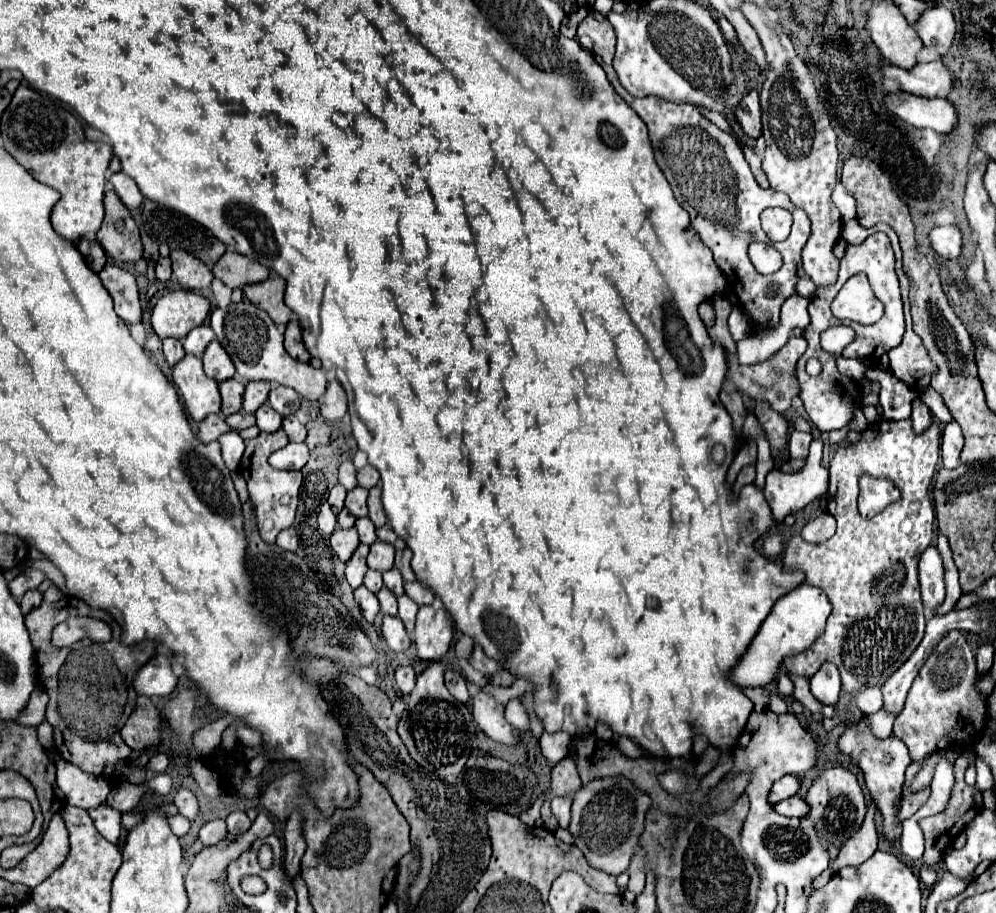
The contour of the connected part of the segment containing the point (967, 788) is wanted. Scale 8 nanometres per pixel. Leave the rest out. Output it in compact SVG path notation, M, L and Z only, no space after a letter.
M963 755L957 757L957 761L955 761L957 785L953 789L949 807L945 809L943 815L934 815L920 821L925 837L923 863L927 867L935 867L941 861L943 851L951 845L951 841L957 837L957 833L961 833L967 827L967 823L971 823L973 817L977 815L973 795L979 793L979 789L965 783L963 775L965 775L966 768L965 757Z

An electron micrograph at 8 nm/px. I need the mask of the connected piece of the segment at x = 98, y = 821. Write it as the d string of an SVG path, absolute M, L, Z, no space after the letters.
M103 803L103 805L99 805L97 809L91 809L89 815L91 815L97 831L99 831L107 841L115 843L115 841L119 839L119 835L121 835L121 813L119 813L119 811L115 811L115 809L111 809L109 805Z

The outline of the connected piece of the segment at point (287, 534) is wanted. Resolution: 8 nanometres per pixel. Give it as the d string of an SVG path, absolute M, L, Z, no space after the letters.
M289 527L289 529L281 531L281 533L277 535L277 545L279 545L279 547L283 547L285 551L295 551L295 549L297 549L297 545L299 545L299 537L297 537L295 529L293 529L293 527Z

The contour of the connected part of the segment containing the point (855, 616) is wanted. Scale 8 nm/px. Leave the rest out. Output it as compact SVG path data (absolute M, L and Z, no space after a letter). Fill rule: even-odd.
M911 419L905 421L879 421L869 425L863 431L863 441L859 443L841 443L829 467L829 497L827 511L837 519L837 533L819 545L811 545L803 541L803 537L793 537L783 555L783 567L787 571L803 571L805 585L819 587L829 597L833 611L827 619L827 627L817 641L793 655L785 657L783 667L795 675L813 677L821 663L831 661L837 665L843 681L843 689L847 693L859 691L863 685L879 685L889 675L893 675L913 653L913 649L921 643L925 631L923 603L917 581L917 561L921 553L933 539L933 521L935 509L929 493L929 485L935 475L935 467L939 461L939 427L931 425L923 435L915 435L911 429ZM861 475L871 475L875 479L891 479L901 491L901 499L885 507L879 515L871 519L863 519L857 509L859 497L859 479Z

